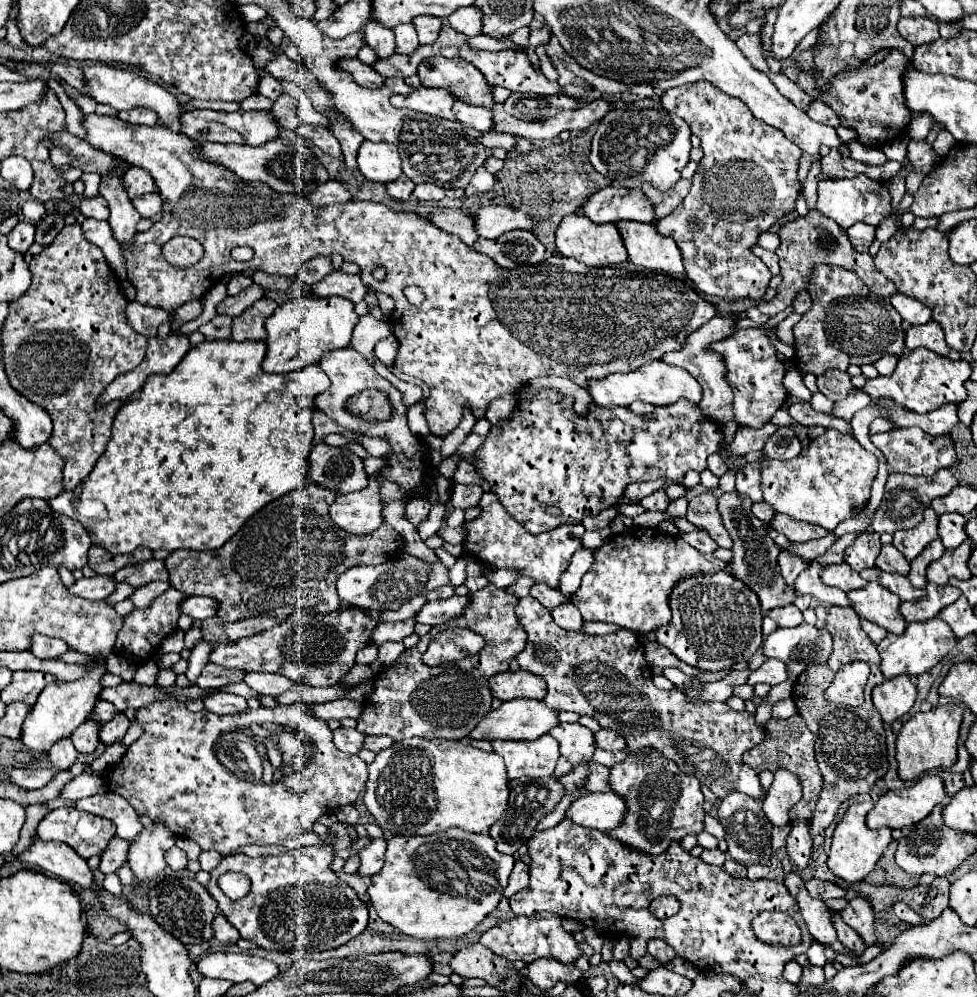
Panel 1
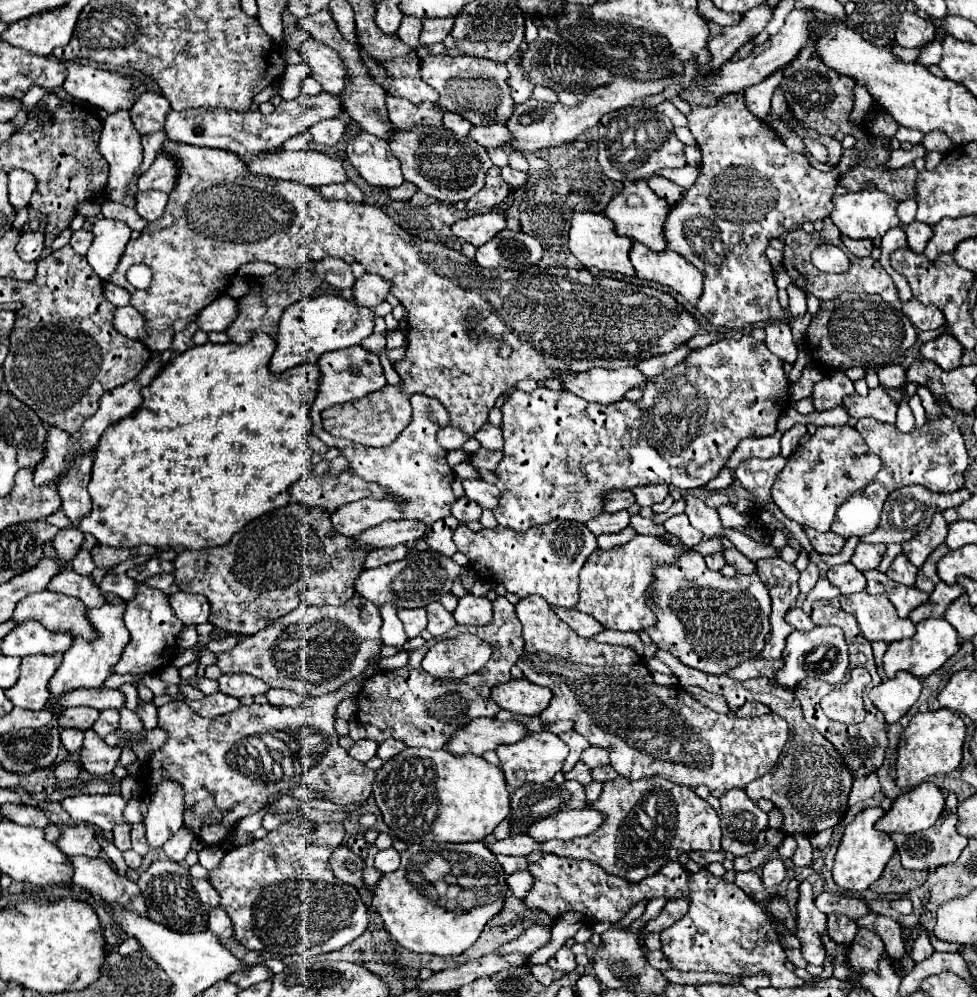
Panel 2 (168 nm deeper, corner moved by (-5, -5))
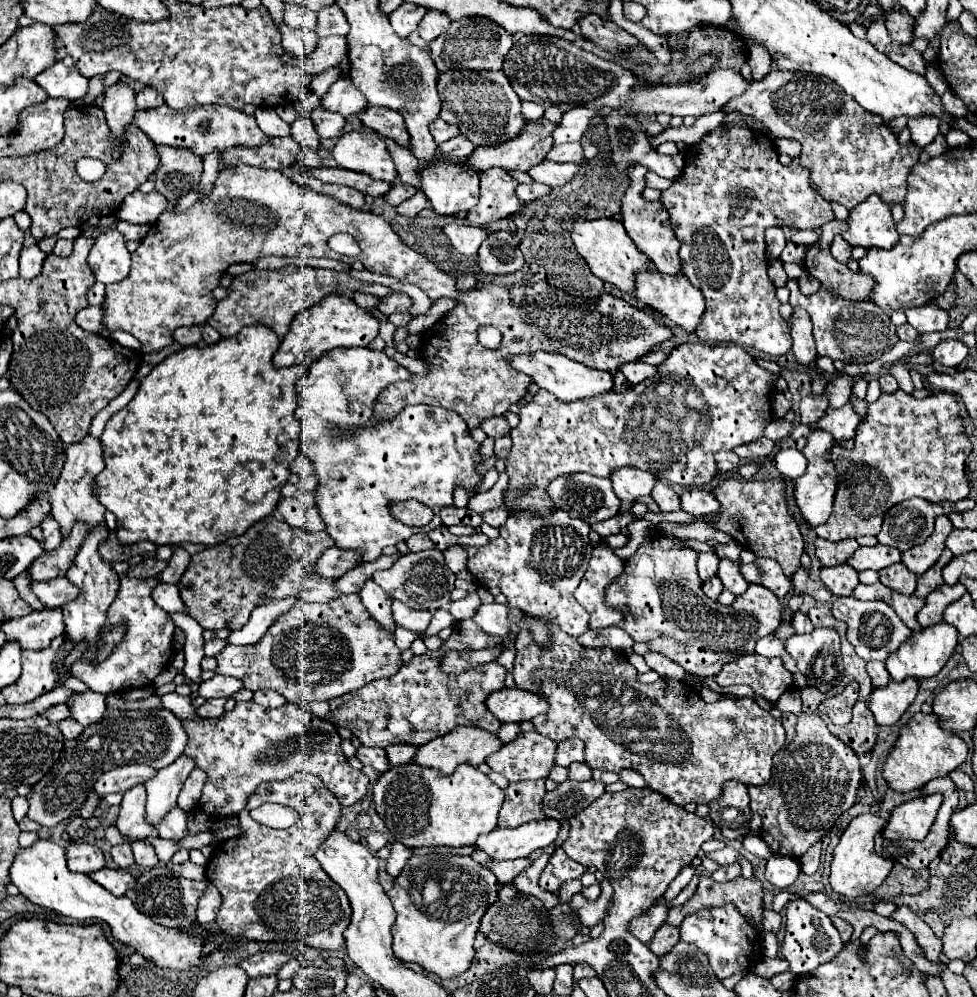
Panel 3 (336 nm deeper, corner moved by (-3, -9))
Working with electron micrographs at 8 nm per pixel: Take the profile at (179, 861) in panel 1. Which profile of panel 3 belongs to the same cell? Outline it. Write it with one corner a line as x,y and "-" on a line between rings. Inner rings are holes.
176,806
162,818
162,824
156,826
156,832
160,838
180,840
186,836
186,820
188,820
186,812
180,806

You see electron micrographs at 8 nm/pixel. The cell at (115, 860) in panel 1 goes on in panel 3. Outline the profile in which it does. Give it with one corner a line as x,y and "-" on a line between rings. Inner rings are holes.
142,784
134,786
124,794
124,800
120,804
120,816
118,816
118,830
128,838
142,838
142,836
158,836
156,829
146,824
146,790

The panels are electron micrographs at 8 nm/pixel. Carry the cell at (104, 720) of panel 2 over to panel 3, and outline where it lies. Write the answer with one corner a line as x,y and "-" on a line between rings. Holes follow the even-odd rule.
86,690
86,692
78,692
76,696
70,696
66,706
70,708
74,720
78,720
82,726
90,726
92,722
98,722
104,716
106,696

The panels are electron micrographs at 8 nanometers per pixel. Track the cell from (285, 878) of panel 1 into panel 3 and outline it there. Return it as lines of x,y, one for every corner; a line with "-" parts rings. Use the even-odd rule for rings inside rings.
296,772
294,776
280,780
280,782
266,782
256,788
254,794
250,794
250,800
242,812
238,812
238,826
240,834
224,840
213,850
208,864
206,864
206,878
220,890
222,894
222,906
218,910
216,922
222,928
222,932
234,934
234,936
244,936
248,940
262,940
262,942
294,942
294,940
304,940
306,944
314,948
326,948
326,950
338,950
344,946
344,936
342,932
350,924
350,902
342,888
330,880
330,876
322,870
318,860
314,858
314,852
320,848
320,844
328,838
328,834
336,828
340,820
340,804
334,798
334,794
328,792
328,788
318,780
314,774
306,772
-
266,802
282,804
288,808
294,808
302,814
302,818
286,828
286,830
276,830
270,826
264,826
256,820
250,818
250,810
258,808

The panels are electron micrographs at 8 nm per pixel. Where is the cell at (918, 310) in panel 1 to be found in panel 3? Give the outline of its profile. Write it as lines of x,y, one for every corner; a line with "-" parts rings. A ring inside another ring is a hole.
926,304
920,308
908,308
904,314
908,322
920,334
922,332
944,332
948,328
948,312
934,304

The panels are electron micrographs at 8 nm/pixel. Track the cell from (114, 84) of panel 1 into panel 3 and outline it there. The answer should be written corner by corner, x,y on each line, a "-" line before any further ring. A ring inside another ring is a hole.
70,56
54,62
50,68
40,72
34,78
34,82
38,86
42,86
48,92
48,96
52,96
52,98
76,100
88,92
88,78
84,78
78,72
78,68

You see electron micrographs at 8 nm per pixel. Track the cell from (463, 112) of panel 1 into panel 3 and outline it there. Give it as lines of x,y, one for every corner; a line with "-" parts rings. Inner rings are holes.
436,118
436,120
434,120
434,124
430,124
430,134
434,136
434,140
436,140
438,144
442,144
442,142
446,142
446,140
450,140
450,138
458,136
460,132
458,132
458,126
446,124
444,120

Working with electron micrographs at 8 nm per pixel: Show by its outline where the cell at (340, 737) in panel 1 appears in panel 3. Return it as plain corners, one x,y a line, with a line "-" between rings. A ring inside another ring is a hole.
360,746
358,752
356,752
356,758
362,762
362,764
368,764
372,768
376,768
380,774
388,772
392,768
392,764
388,762
388,756
386,756
386,750
384,748
368,748
368,746

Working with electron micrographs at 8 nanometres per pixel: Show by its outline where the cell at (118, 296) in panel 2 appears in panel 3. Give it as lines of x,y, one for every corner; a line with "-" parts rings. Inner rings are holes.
96,282
96,284
88,290
86,298
88,298
88,304
96,304
96,306
100,306
100,304
104,302
104,286

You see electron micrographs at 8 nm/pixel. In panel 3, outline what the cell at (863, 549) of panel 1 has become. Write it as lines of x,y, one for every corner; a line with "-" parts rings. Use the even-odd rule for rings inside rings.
876,544
872,548
858,548
848,558
848,564
856,572
862,572
862,570
882,570
886,566
892,566
892,564
900,562
900,558
902,558
902,552
900,550
896,550
892,546

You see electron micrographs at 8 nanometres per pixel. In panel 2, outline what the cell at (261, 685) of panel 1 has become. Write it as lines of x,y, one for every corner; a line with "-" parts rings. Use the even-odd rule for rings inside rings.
222,674
218,682
220,682
220,692
234,696
234,698
258,696
270,690
270,686
264,684
264,680
254,678
250,674

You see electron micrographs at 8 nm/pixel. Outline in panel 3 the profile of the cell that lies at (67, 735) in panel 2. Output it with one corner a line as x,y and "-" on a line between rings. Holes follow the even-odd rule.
66,718
66,720
60,720
58,722
58,728
60,728
60,732
64,734
64,738
66,740
74,740
74,738
78,738
80,736
80,732
84,730
74,718

